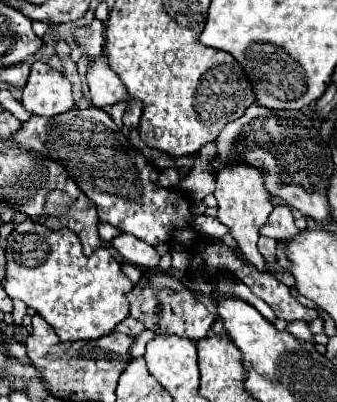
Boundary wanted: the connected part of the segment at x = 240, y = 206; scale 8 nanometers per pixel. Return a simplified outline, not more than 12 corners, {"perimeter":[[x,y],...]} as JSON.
{"perimeter":[[226,165],[214,197],[238,249],[266,271],[258,229],[272,213],[262,169]]}

